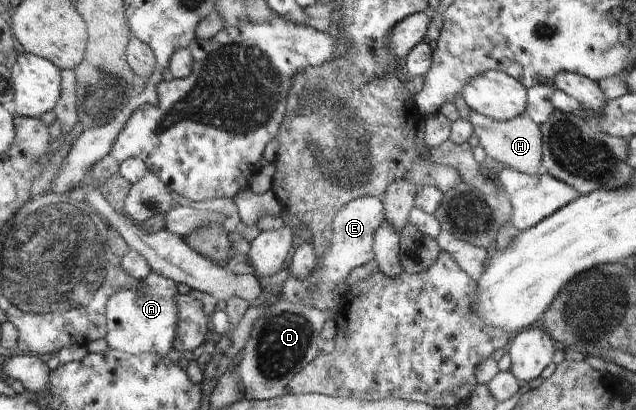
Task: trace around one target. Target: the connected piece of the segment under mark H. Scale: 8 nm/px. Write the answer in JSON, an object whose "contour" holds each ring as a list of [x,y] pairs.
{"contour":[[[471,111],[470,117],[473,132],[478,136],[480,146],[489,159],[494,159],[506,168],[526,173],[539,175],[542,171],[541,161],[544,159],[544,138],[541,128],[534,123],[530,116],[522,114],[508,121],[498,121],[492,117]]]}

